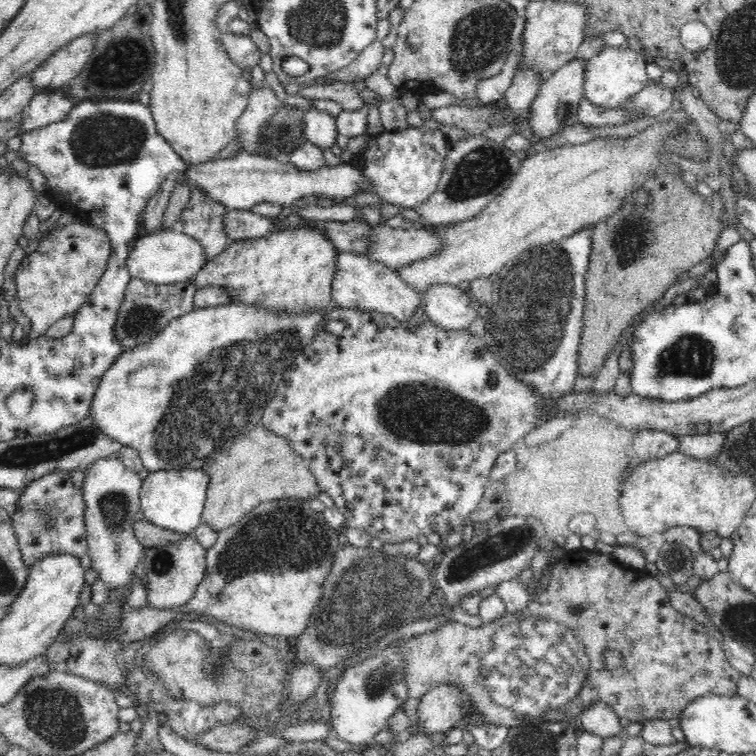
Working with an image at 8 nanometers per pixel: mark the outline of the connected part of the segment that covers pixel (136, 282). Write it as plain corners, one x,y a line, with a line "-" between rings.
133,278
128,283
115,324
116,337
124,349
132,349
150,341
157,336
158,330
164,328
170,320
194,309
194,292
198,288
190,281
174,284
156,284

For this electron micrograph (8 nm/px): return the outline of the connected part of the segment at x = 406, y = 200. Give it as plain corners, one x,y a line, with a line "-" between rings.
408,126
402,131
384,130
372,146
365,145
358,154
364,192
378,196
386,204
418,212
418,208
437,190
448,144
448,138
434,128

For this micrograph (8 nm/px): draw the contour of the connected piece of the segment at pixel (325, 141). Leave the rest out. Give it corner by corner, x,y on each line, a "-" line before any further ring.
314,107
308,108
302,114
303,134
308,142
320,147
330,148
335,144
337,132
337,120
330,114
317,110

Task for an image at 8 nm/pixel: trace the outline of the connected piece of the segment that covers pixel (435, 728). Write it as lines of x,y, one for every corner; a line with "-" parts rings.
439,683
433,687
424,696
418,698
418,706
416,706
416,725
417,731
411,732
412,735
446,735
450,730
460,727
464,723
464,709
467,710
468,702
464,699
465,693
462,693
460,687
452,685
452,683

